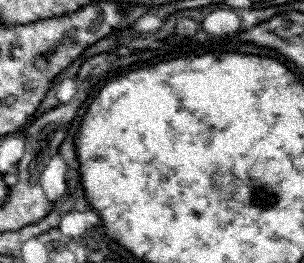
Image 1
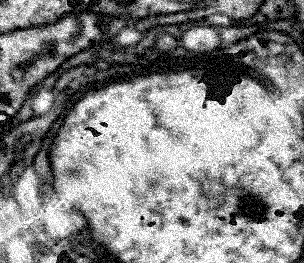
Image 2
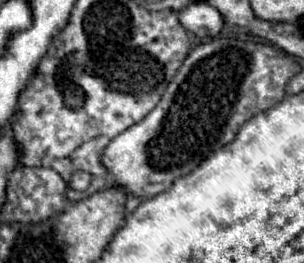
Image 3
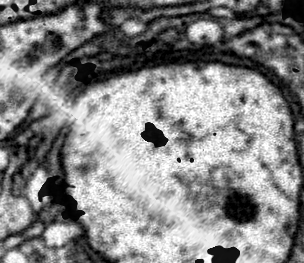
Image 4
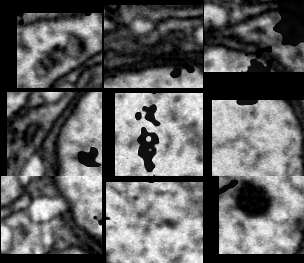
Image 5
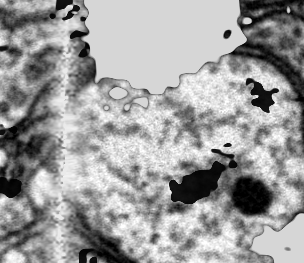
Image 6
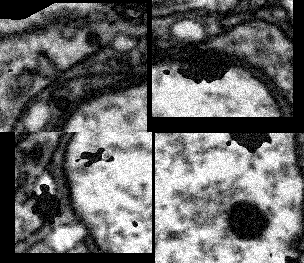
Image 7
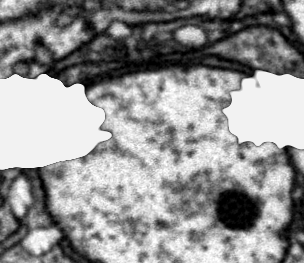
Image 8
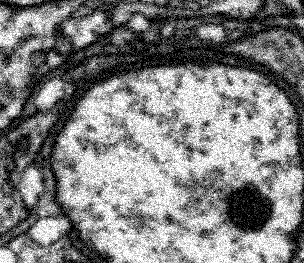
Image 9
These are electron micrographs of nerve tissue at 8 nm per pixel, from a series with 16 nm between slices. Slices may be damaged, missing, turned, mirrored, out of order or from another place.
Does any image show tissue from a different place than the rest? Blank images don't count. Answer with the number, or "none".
3

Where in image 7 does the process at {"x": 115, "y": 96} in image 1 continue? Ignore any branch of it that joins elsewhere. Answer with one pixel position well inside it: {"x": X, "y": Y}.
{"x": 189, "y": 191}

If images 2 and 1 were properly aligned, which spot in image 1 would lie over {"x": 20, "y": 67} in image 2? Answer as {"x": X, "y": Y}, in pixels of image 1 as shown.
{"x": 43, "y": 56}

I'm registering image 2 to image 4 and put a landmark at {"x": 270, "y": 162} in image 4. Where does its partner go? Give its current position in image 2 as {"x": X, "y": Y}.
{"x": 283, "y": 161}

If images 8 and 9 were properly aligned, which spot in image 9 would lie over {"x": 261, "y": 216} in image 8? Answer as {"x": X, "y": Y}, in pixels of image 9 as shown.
{"x": 271, "y": 217}

